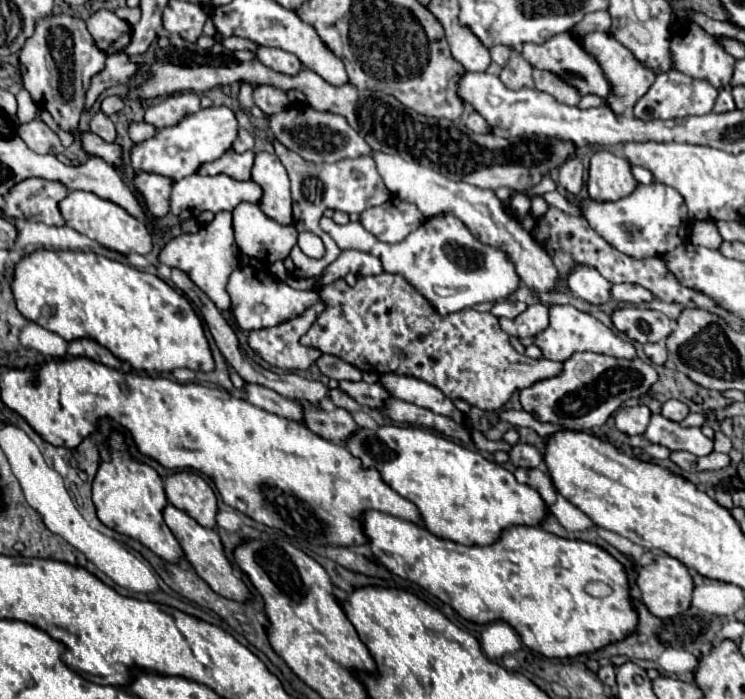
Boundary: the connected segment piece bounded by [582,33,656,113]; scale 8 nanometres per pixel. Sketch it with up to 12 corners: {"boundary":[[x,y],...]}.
{"boundary":[[608,33],[582,47],[602,65],[614,113],[632,109],[656,75]]}

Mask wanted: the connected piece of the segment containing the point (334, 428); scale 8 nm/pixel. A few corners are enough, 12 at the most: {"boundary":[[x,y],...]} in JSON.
{"boundary":[[306,409],[310,431],[344,443],[358,431],[346,409]]}

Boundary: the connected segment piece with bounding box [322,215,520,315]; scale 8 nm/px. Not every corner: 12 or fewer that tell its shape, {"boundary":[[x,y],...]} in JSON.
{"boundary":[[454,215],[404,241],[362,223],[322,229],[340,249],[376,255],[438,309],[506,299],[520,285],[508,253]]}

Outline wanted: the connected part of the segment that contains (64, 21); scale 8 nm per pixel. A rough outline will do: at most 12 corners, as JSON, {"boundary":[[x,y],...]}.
{"boundary":[[40,19],[20,51],[24,87],[78,133],[106,53],[86,23]]}

